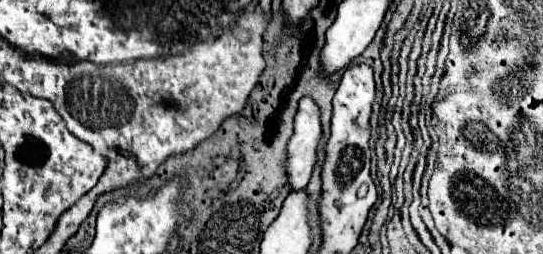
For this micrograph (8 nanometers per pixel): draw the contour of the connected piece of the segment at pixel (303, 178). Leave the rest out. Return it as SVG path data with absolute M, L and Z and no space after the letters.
M311 97L299 101L295 115L295 133L287 145L287 173L293 189L307 187L313 167L317 163L317 147L321 139L321 111Z

